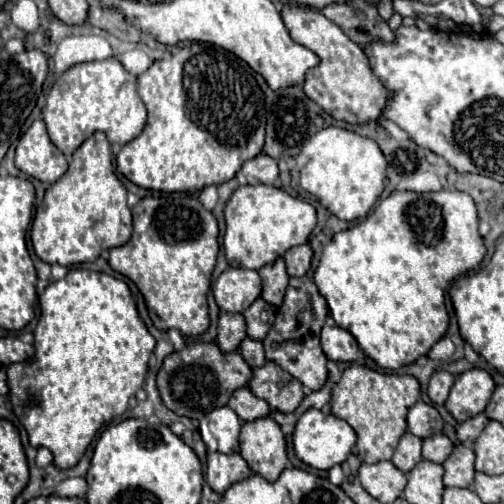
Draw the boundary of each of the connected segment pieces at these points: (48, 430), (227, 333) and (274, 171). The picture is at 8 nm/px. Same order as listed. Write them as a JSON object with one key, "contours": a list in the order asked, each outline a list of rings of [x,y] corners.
{"contours":[[[[70,270],[62,280],[54,280],[40,294],[40,320],[34,330],[34,348],[36,354],[30,362],[10,364],[6,368],[12,412],[26,428],[30,446],[48,448],[54,454],[56,468],[72,468],[78,464],[96,432],[112,418],[122,416],[130,398],[144,384],[148,360],[154,352],[154,338],[140,320],[126,282],[102,272]]],[[[222,312],[218,320],[218,338],[216,344],[222,352],[236,352],[240,342],[246,338],[246,324],[242,314]]],[[[258,154],[256,158],[248,160],[242,166],[242,174],[246,176],[248,184],[268,184],[272,186],[278,180],[278,164],[274,158],[266,154]]]]}

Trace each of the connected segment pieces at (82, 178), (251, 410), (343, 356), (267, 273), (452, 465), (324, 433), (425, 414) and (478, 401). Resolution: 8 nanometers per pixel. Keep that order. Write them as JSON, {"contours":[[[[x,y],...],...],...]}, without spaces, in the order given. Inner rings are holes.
{"contours":[[[[94,132],[76,152],[68,172],[54,182],[36,208],[30,240],[40,260],[74,266],[92,262],[102,250],[122,246],[132,234],[132,214],[126,204],[126,188],[114,174],[112,152],[106,136]]],[[[238,388],[232,396],[228,406],[240,416],[240,420],[248,422],[248,420],[256,420],[262,416],[270,414],[270,406],[266,400],[256,398],[248,388]]],[[[324,326],[322,350],[334,362],[354,362],[358,354],[358,342],[348,330],[342,330],[338,326]]],[[[280,258],[274,264],[260,268],[260,276],[262,276],[262,298],[272,306],[280,306],[284,300],[286,286],[288,286],[284,260]]],[[[456,446],[448,456],[444,466],[444,486],[446,488],[468,488],[474,482],[474,452],[468,446]]],[[[308,410],[300,416],[294,430],[294,452],[296,456],[318,470],[330,470],[336,464],[346,462],[356,442],[356,432],[350,428],[348,422],[336,418],[334,414],[324,414],[320,410]]],[[[416,402],[408,412],[408,432],[420,436],[422,440],[442,432],[442,418],[438,410],[426,402]]],[[[472,368],[468,372],[462,372],[446,400],[446,410],[454,416],[456,422],[464,422],[480,412],[484,412],[492,392],[494,392],[494,380],[488,372],[480,368]]]]}

